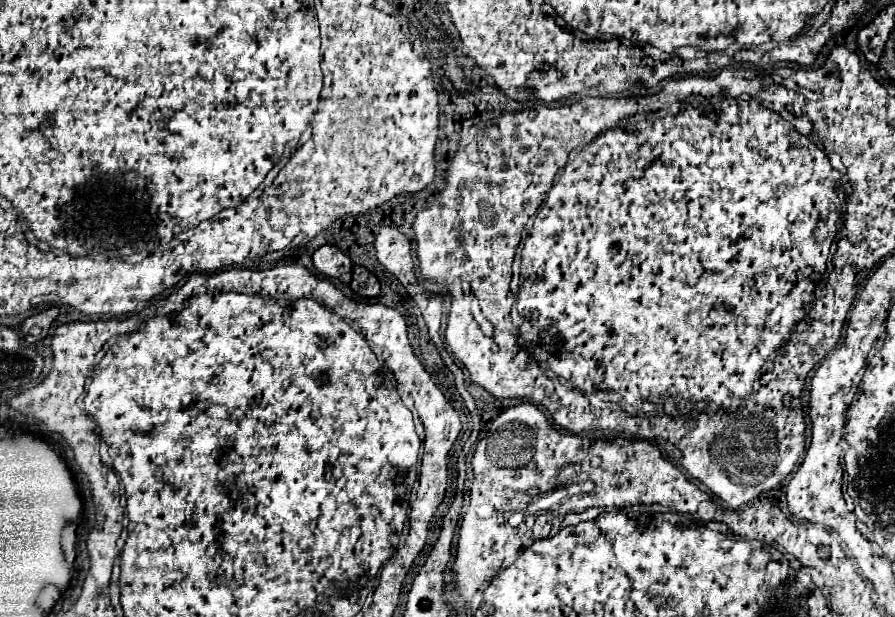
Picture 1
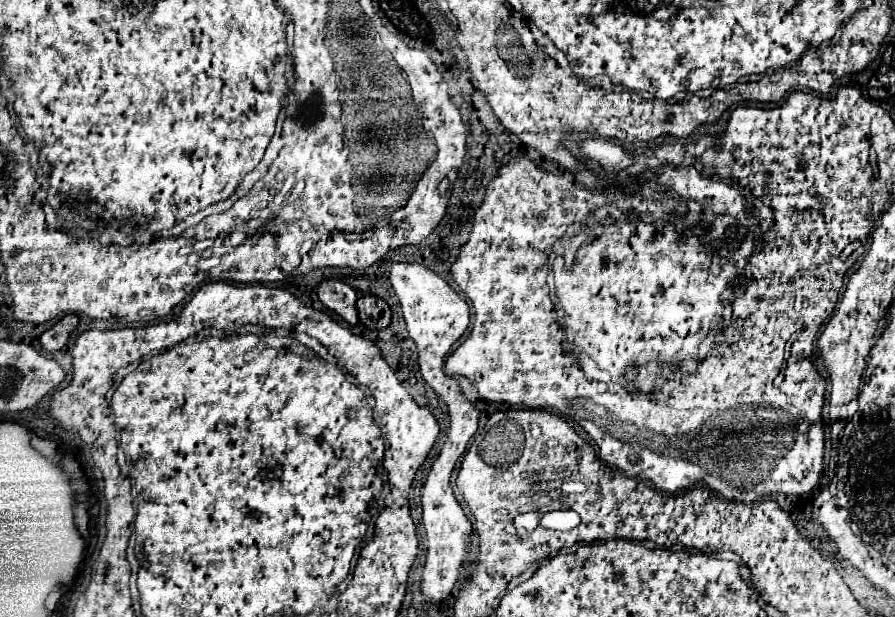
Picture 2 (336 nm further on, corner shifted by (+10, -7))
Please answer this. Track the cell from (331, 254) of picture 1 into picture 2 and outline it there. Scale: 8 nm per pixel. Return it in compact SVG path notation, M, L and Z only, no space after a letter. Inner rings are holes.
M322 280L318 284L318 298L326 308L340 314L346 322L350 324L358 322L358 312L356 312L358 292L352 286L340 280Z

